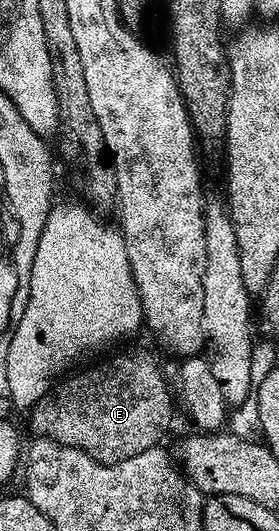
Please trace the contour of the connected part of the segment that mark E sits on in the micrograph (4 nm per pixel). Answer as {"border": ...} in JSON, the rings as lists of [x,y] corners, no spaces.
{"border":[[[128,352],[125,356],[114,357],[112,364],[88,368],[77,376],[72,375],[65,375],[59,382],[53,383],[50,391],[31,408],[32,428],[37,437],[56,440],[60,444],[82,450],[99,464],[117,464],[161,443],[160,439],[167,434],[172,424],[174,396],[168,393],[164,372],[150,353]]]}

